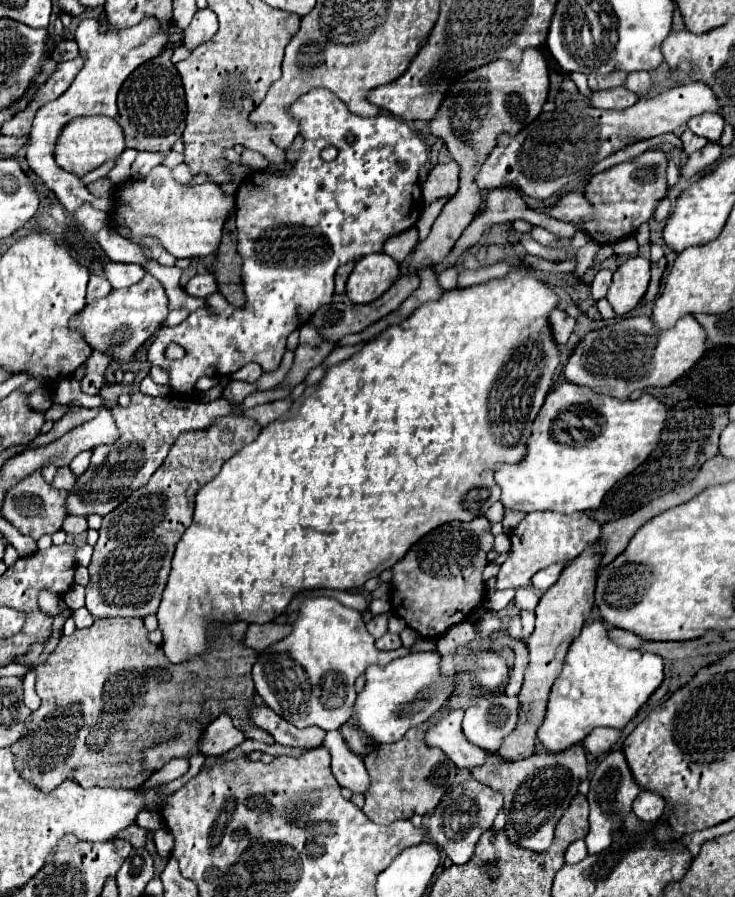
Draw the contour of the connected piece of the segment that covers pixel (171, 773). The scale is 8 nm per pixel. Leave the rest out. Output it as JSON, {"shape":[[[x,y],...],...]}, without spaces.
{"shape":[[[181,758],[173,759],[161,770],[153,773],[152,776],[150,776],[150,780],[148,780],[144,786],[140,786],[138,790],[146,790],[146,788],[150,788],[150,786],[162,786],[167,784],[186,774],[189,767],[189,761]]]}

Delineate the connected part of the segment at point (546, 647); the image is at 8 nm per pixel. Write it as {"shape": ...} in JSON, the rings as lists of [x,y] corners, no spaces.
{"shape":[[[590,546],[588,550],[584,550],[584,554],[574,558],[564,568],[558,582],[542,594],[542,598],[536,606],[536,628],[530,634],[530,638],[524,640],[524,644],[528,648],[528,666],[524,672],[524,684],[520,690],[520,702],[522,702],[524,714],[518,718],[518,726],[502,740],[500,750],[496,750],[496,756],[504,762],[528,758],[536,750],[536,742],[538,742],[536,732],[542,726],[544,716],[546,716],[550,688],[562,672],[564,656],[566,656],[572,640],[580,634],[582,626],[586,624],[586,620],[592,612],[598,564],[600,564],[600,554],[596,554],[594,546]]]}

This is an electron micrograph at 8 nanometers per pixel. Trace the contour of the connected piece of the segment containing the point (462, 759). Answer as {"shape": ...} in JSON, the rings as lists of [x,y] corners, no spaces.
{"shape":[[[452,710],[446,718],[442,718],[436,726],[428,730],[426,742],[428,746],[440,748],[458,768],[472,770],[484,764],[488,752],[466,740],[460,726],[462,716],[464,716],[464,710]]]}

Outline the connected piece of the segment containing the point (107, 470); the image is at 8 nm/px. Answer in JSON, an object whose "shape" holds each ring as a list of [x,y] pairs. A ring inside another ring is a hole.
{"shape":[[[134,392],[130,396],[130,404],[124,406],[112,406],[110,408],[114,422],[118,426],[118,440],[106,446],[96,446],[92,450],[90,468],[76,480],[72,494],[68,496],[68,512],[76,516],[106,516],[114,508],[118,508],[134,490],[144,486],[154,470],[164,462],[168,456],[170,446],[176,442],[176,438],[182,432],[188,430],[202,430],[212,420],[226,416],[232,412],[232,406],[218,398],[214,402],[202,404],[192,398],[180,398],[180,396],[164,396],[164,398],[152,398],[142,392]]]}

